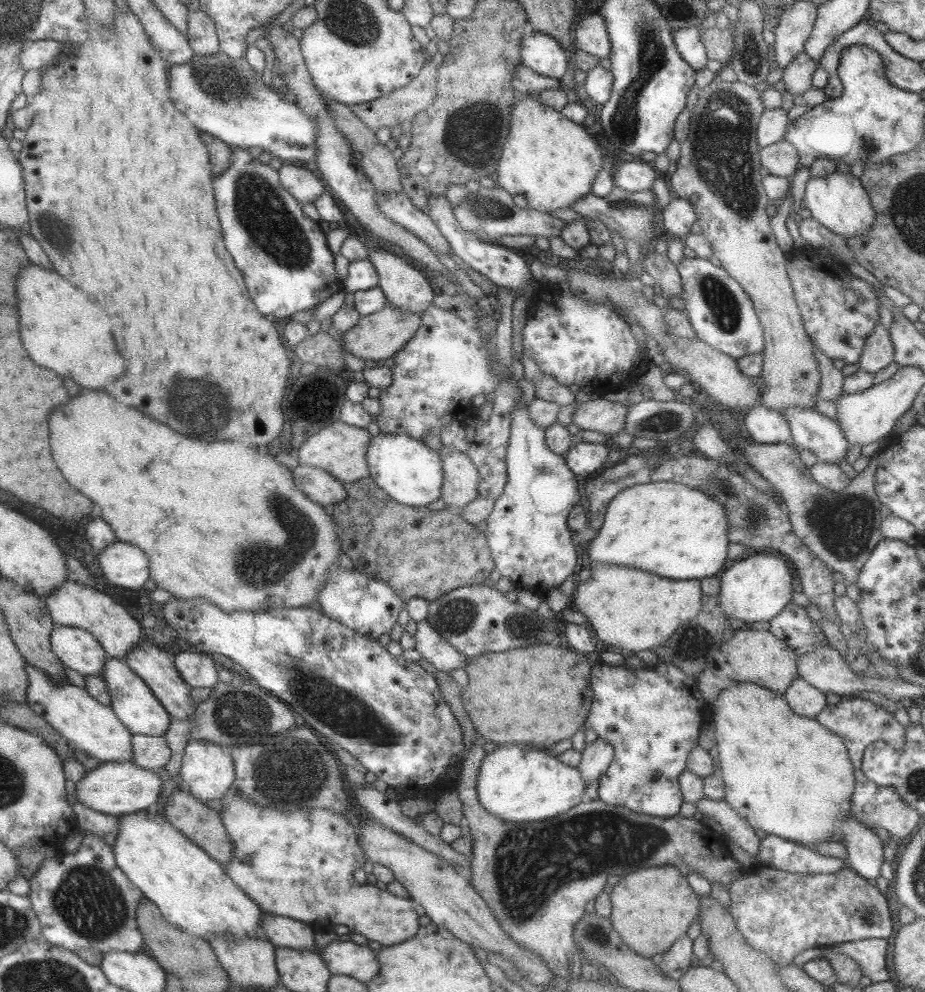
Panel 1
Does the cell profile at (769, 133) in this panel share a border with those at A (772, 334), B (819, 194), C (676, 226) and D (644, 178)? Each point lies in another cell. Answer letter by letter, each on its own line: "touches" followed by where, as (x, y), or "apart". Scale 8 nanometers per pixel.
A: touches (754, 130)
B: apart
C: apart
D: apart

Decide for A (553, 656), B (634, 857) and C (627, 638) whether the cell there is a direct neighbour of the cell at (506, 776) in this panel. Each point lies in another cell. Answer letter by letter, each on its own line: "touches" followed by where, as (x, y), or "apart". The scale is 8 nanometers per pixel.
A: touches (524, 746)
B: touches (508, 820)
C: apart

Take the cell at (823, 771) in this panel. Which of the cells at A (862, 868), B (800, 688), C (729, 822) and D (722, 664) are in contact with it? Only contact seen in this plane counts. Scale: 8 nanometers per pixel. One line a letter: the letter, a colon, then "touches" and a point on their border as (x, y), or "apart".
A: touches (841, 821)
B: touches (793, 711)
C: touches (738, 814)
D: touches (747, 682)

